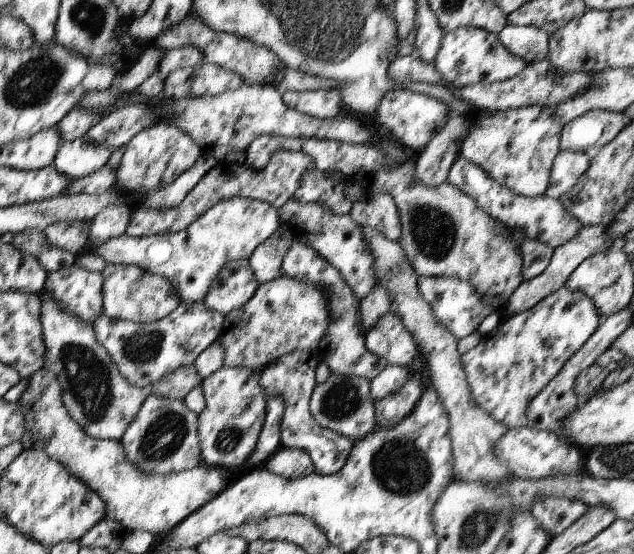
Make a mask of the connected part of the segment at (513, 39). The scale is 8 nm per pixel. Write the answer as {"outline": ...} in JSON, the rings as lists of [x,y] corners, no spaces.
{"outline":[[[504,26],[498,39],[509,52],[526,60],[527,64],[546,60],[550,52],[549,35],[534,26]]]}

